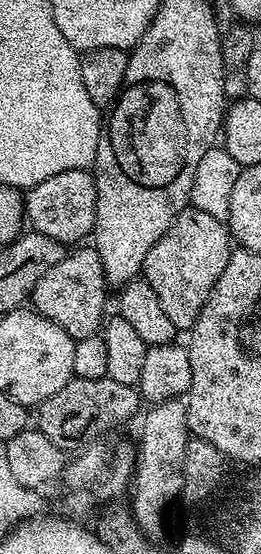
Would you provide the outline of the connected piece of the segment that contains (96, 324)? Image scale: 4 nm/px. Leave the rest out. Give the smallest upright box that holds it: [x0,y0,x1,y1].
[30,247,110,342]

